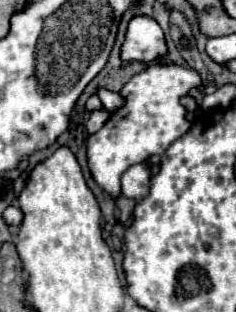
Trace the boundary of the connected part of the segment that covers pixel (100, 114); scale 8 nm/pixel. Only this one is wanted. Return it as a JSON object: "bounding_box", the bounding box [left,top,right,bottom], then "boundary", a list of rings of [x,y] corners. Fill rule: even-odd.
{"bounding_box":[86,109,110,133],"boundary":[[[102,109],[102,111],[94,111],[94,113],[90,113],[90,117],[88,117],[88,123],[86,123],[86,129],[88,129],[88,133],[96,133],[104,123],[106,123],[106,119],[110,117],[110,111],[106,111],[106,109]]]}

